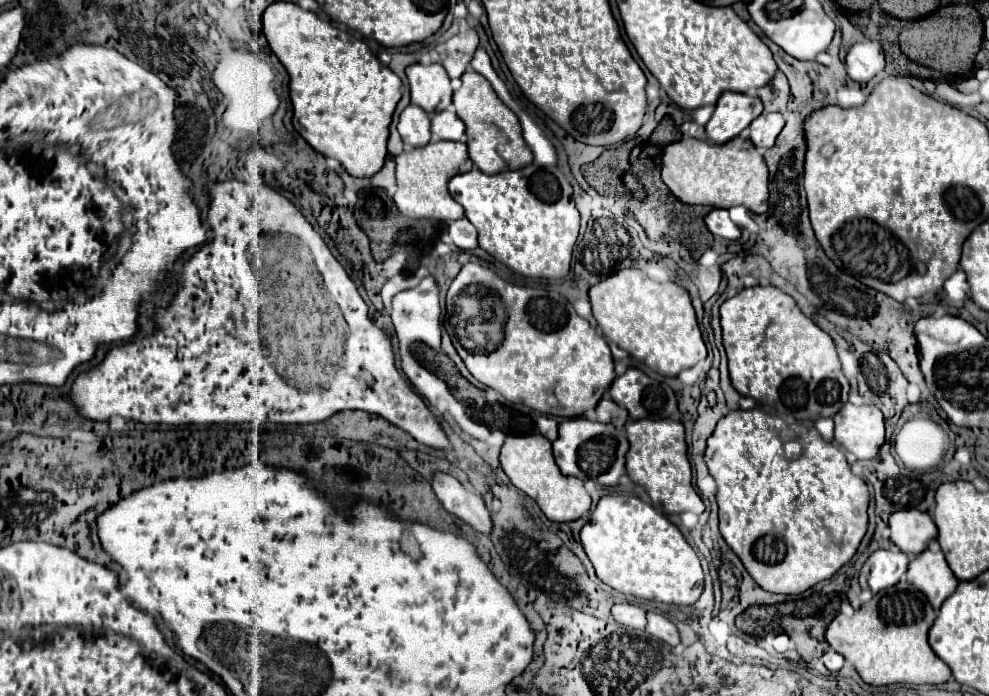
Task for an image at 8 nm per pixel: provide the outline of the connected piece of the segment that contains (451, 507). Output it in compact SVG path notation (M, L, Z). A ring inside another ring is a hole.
M441 472L435 474L431 484L433 484L433 490L435 490L439 502L443 504L443 508L449 514L453 514L459 520L463 520L465 524L469 524L475 532L491 536L493 522L491 522L489 510L485 508L483 498L477 492L463 486L453 476L441 474Z

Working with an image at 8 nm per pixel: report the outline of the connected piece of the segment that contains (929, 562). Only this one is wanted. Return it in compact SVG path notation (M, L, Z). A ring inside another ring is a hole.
M925 550L925 552L917 554L909 562L907 580L915 588L919 588L921 592L925 592L925 596L929 598L929 602L933 604L935 610L939 610L939 606L943 604L943 600L959 584L957 578L955 578L955 574L947 566L943 552L931 552L931 550Z

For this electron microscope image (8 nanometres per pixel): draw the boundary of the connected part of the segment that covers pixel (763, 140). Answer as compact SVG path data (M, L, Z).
M763 112L757 120L753 120L751 128L751 142L757 148L771 148L785 126L785 118L781 114Z

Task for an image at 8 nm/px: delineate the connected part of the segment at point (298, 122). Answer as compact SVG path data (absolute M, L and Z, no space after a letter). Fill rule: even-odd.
M273 2L265 10L265 36L273 54L281 60L289 74L289 96L293 102L293 126L319 154L335 158L355 178L375 176L387 158L389 124L397 102L401 100L401 80L381 64L363 40L331 26L313 12L301 10L293 2Z

